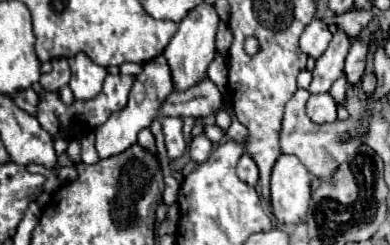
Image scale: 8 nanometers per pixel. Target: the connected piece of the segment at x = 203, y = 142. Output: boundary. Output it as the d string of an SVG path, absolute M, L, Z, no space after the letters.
M204 133L194 135L188 151L190 151L192 161L202 163L202 161L206 161L206 157L208 157L208 155L210 155L210 151L212 151L212 141L210 141L210 139L208 139Z

